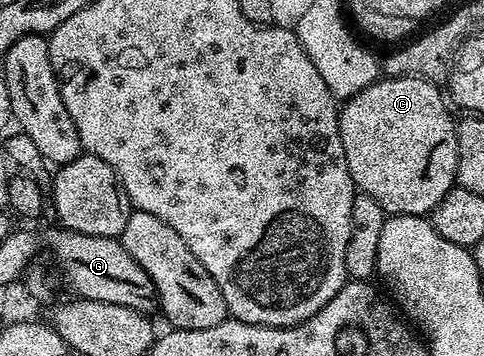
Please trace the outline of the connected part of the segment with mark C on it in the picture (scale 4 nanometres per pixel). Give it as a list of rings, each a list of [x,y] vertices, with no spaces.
[[[395,75],[378,78],[377,82],[353,92],[340,104],[337,112],[339,121],[339,137],[343,141],[343,153],[347,157],[347,169],[353,178],[354,188],[360,194],[371,197],[384,209],[386,216],[391,215],[423,215],[428,216],[449,190],[457,183],[457,123],[449,112],[450,104],[443,94],[442,88],[435,83],[428,83],[414,75]]]

